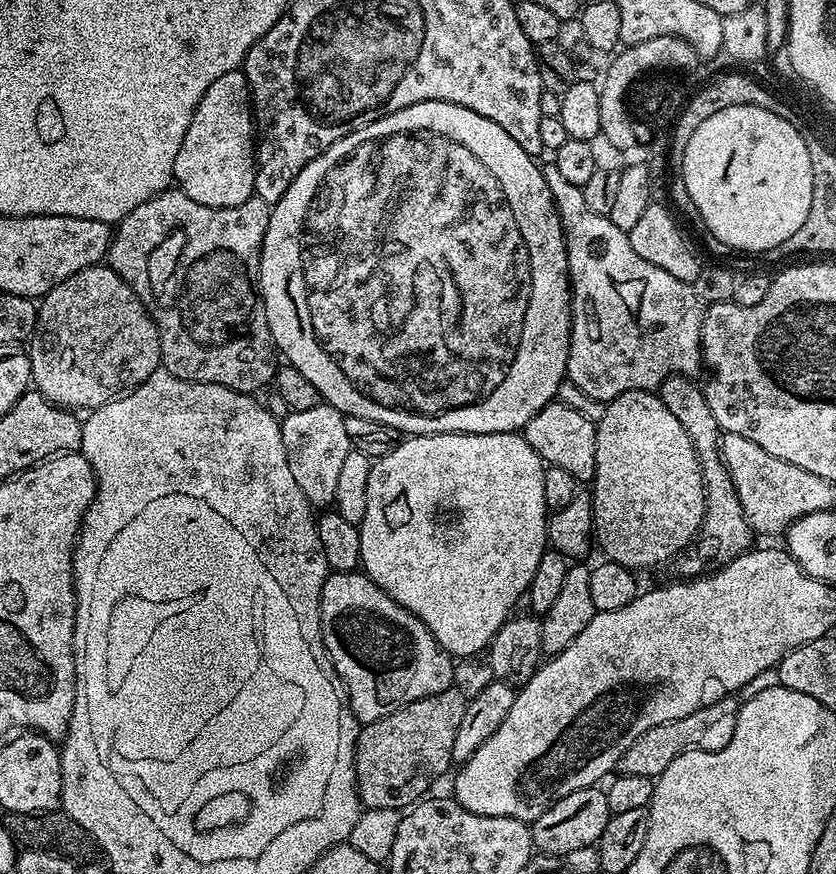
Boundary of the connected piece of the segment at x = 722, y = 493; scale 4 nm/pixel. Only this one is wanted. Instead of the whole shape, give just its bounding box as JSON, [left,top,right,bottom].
[658,376,754,578]

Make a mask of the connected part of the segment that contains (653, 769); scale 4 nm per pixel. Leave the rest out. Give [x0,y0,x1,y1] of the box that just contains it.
[618,695,741,778]

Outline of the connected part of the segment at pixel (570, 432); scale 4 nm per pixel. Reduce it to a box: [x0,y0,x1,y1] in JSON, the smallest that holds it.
[522,398,596,482]

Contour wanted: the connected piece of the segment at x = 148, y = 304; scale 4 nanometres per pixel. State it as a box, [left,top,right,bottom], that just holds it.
[106,186,278,394]

